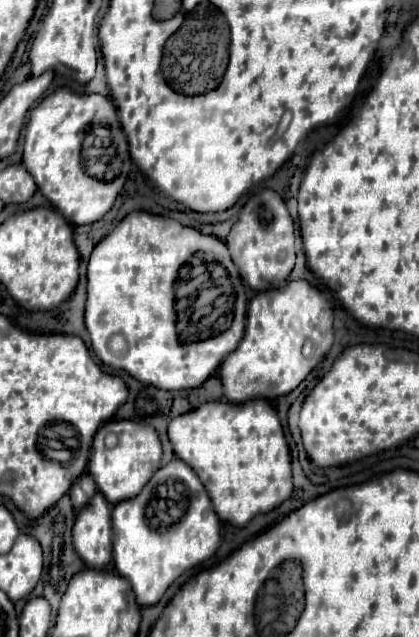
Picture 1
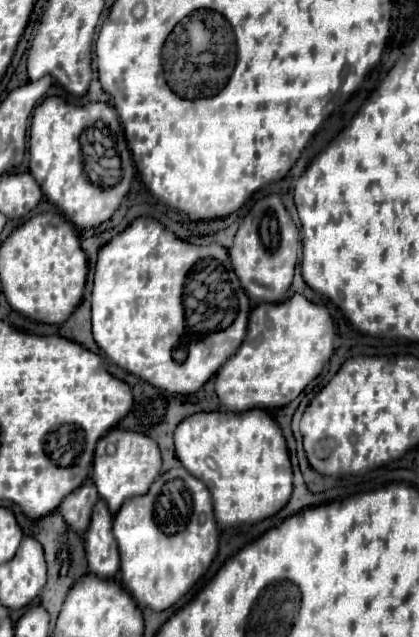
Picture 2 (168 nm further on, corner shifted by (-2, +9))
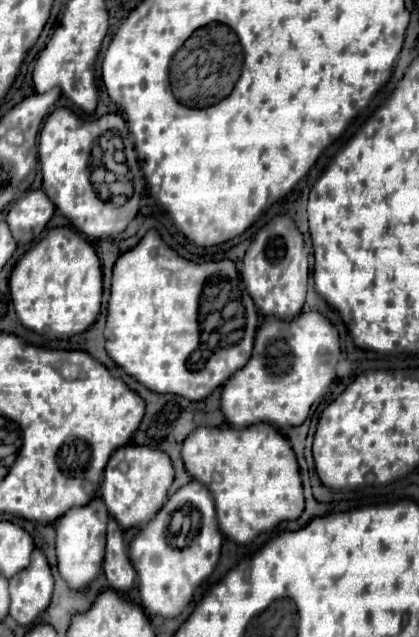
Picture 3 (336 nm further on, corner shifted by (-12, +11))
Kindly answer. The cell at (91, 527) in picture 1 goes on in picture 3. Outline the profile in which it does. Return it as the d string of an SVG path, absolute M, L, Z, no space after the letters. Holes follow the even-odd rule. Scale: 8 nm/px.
M110 518L108 522L108 544L104 558L104 574L106 582L114 592L128 592L134 586L136 572L128 560L128 548L124 544L124 532Z

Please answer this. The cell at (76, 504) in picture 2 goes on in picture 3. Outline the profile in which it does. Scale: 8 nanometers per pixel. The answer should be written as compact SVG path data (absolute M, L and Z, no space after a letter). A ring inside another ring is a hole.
M94 498L90 504L80 508L70 508L56 522L56 556L58 556L58 572L74 592L84 592L98 578L104 562L104 546L106 546L106 524L108 510L100 498Z

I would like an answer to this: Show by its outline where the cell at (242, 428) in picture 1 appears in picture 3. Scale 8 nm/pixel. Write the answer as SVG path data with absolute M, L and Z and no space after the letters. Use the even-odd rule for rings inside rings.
M228 424L220 428L198 428L194 430L182 444L182 460L186 472L204 484L212 494L216 512L218 512L218 528L236 544L252 542L260 532L272 530L276 524L284 520L298 520L304 512L304 496L302 482L298 472L296 456L288 444L288 440L272 428L272 424L254 424L248 428L232 428Z

